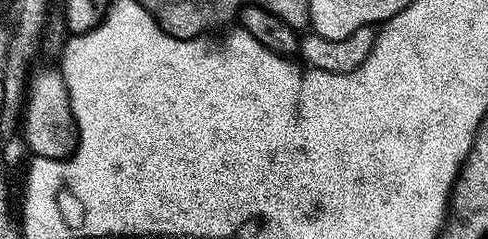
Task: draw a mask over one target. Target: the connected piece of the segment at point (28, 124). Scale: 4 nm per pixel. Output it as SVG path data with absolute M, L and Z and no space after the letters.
M57 67L31 69L26 83L26 99L23 101L24 120L22 116L22 132L24 140L32 151L33 157L54 158L64 160L71 156L78 147L76 120L72 116L72 103L68 97L68 87L64 81L64 73Z

